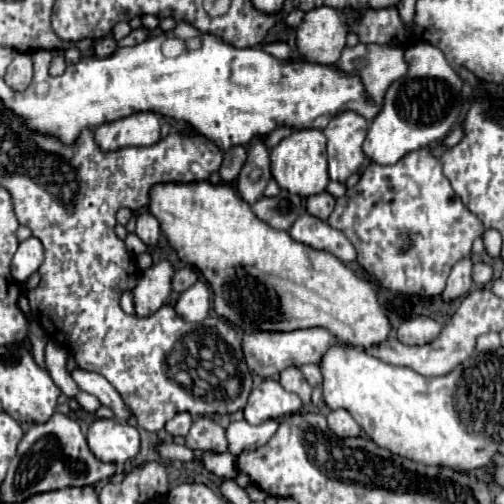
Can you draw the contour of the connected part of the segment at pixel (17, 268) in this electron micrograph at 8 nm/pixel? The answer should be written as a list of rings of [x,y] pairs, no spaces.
[[[36,237],[22,241],[14,259],[12,259],[12,277],[20,283],[26,283],[28,277],[38,271],[42,261],[44,261],[42,243]]]

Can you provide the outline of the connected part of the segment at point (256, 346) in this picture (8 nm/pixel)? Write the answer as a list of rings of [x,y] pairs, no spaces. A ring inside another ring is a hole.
[[[318,327],[298,329],[290,333],[248,333],[244,337],[244,357],[246,357],[248,367],[266,379],[266,377],[278,375],[280,371],[292,365],[296,367],[306,365],[306,363],[320,365],[326,349],[334,345],[346,345],[346,343],[338,341],[338,337],[334,337],[328,329],[318,329]]]

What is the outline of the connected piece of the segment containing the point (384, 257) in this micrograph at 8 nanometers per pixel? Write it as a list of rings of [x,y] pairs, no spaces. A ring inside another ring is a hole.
[[[428,147],[408,153],[394,165],[368,163],[360,181],[336,201],[336,209],[328,217],[328,225],[348,237],[358,251],[356,261],[372,273],[384,289],[418,297],[438,297],[446,287],[452,265],[462,257],[470,257],[474,239],[484,231],[480,219],[462,205],[450,181],[444,177],[440,161],[430,155]]]

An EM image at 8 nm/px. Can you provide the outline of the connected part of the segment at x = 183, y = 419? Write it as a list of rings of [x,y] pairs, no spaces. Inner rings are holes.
[[[176,413],[168,423],[166,423],[166,431],[172,435],[172,437],[178,437],[178,435],[186,435],[190,431],[190,425],[192,425],[192,419],[190,419],[190,413]]]

